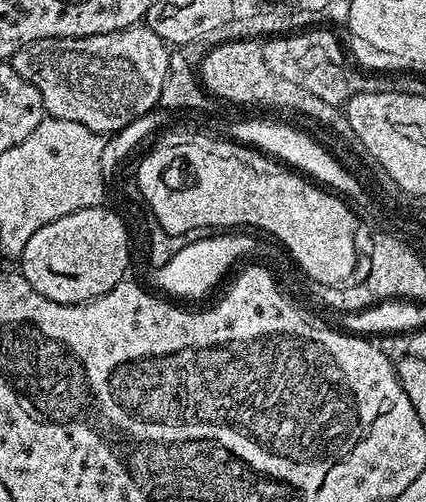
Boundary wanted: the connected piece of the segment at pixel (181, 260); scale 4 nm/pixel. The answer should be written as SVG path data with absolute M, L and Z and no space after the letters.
M217 232L211 238L189 243L177 251L163 268L152 271L153 282L162 289L159 289L162 293L167 292L165 294L170 297L201 298L218 284L239 258L258 248L258 242L251 236L254 235L243 232Z

